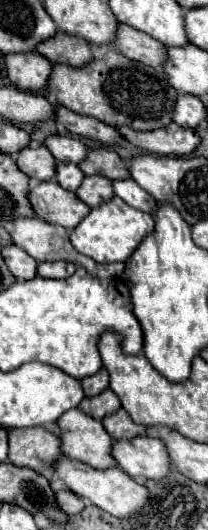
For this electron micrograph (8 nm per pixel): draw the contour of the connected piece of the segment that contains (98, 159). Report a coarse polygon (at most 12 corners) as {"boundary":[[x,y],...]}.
{"boundary":[[111,148],[89,150],[79,164],[85,176],[131,178]]}

